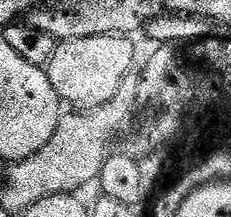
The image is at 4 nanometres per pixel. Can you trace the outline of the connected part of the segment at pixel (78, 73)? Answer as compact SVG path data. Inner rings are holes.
M124 34L107 36L87 36L87 40L67 40L58 42L55 56L51 56L47 73L55 92L62 103L74 102L74 107L88 108L102 100L115 96L123 78L133 70L132 37Z

